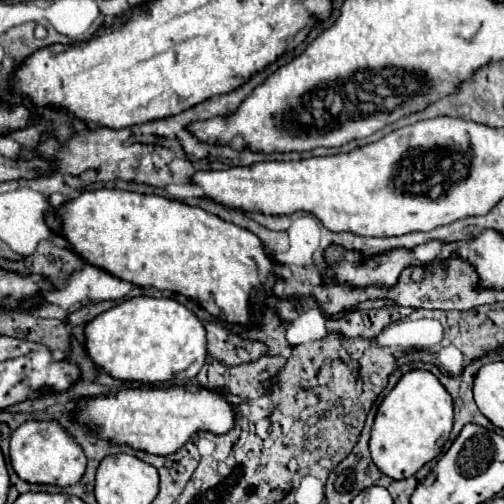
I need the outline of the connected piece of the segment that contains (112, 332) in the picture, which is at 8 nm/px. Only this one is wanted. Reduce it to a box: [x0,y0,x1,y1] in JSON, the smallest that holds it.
[84,296,206,382]

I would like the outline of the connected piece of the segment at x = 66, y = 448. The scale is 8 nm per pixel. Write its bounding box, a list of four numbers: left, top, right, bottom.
[10,422,86,488]

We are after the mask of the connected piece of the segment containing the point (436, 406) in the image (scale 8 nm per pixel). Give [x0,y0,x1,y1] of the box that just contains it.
[370,370,452,480]

